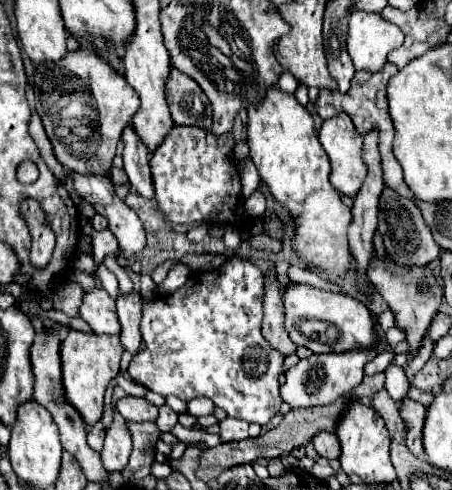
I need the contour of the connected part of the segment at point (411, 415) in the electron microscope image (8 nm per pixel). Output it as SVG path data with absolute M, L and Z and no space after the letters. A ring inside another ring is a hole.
M405 399L401 405L401 417L407 427L407 447L413 455L423 455L423 445L421 445L421 431L425 423L425 407L417 401Z

